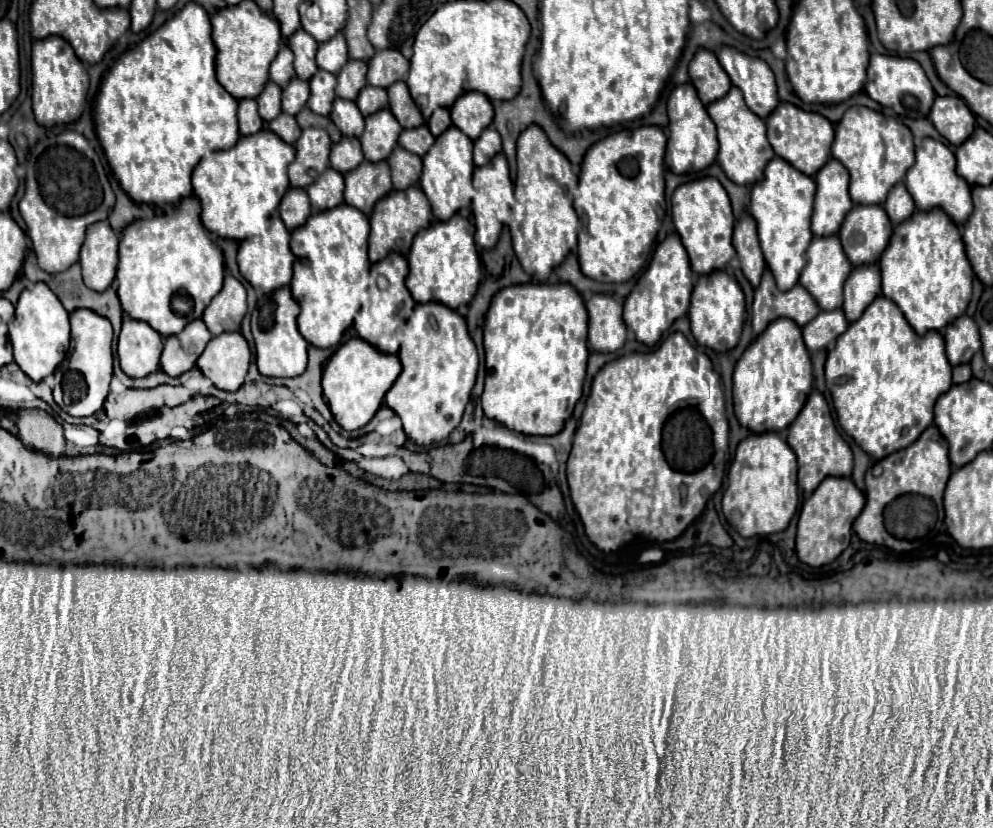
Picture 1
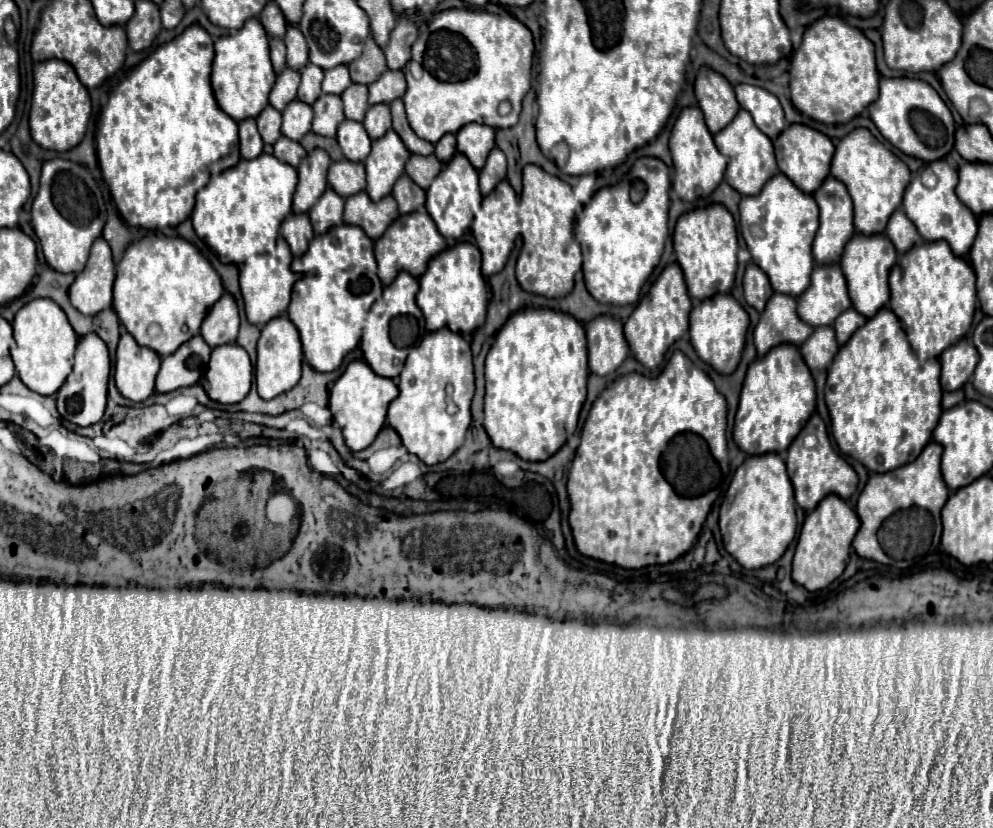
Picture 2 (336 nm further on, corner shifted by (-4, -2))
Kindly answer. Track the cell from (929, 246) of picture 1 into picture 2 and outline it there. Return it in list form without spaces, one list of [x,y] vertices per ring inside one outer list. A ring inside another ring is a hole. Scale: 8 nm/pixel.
[[[944,240],[922,242],[900,256],[890,272],[890,310],[898,316],[920,360],[938,358],[944,348],[968,334],[976,310],[974,280],[972,266],[958,258]]]

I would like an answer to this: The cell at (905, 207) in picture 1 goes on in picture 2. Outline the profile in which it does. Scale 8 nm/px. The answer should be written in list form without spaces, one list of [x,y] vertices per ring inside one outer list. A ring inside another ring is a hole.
[[[896,210],[890,216],[884,234],[892,240],[892,244],[896,244],[898,252],[908,252],[908,248],[912,248],[912,244],[922,242],[916,226],[908,220],[908,216],[902,210]]]

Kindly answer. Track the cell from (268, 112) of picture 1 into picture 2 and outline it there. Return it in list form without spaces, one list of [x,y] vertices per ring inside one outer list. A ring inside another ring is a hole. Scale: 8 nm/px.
[[[272,106],[264,108],[262,114],[256,118],[256,122],[258,122],[260,136],[262,136],[262,140],[264,140],[266,144],[274,144],[274,142],[282,136],[282,132],[280,132],[282,114],[280,114],[276,108],[272,108]]]

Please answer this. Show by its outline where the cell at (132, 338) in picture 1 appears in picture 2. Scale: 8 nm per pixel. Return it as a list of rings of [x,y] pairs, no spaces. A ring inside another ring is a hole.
[[[128,332],[120,336],[118,352],[116,352],[116,370],[114,382],[118,392],[132,400],[142,402],[154,392],[154,380],[160,370],[160,356],[140,346]]]

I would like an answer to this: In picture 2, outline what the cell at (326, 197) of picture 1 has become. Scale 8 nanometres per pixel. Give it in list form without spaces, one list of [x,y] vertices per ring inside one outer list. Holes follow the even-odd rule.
[[[328,188],[324,196],[308,212],[312,228],[316,228],[316,234],[328,232],[328,228],[342,224],[342,210],[344,210],[344,200],[332,188]]]

